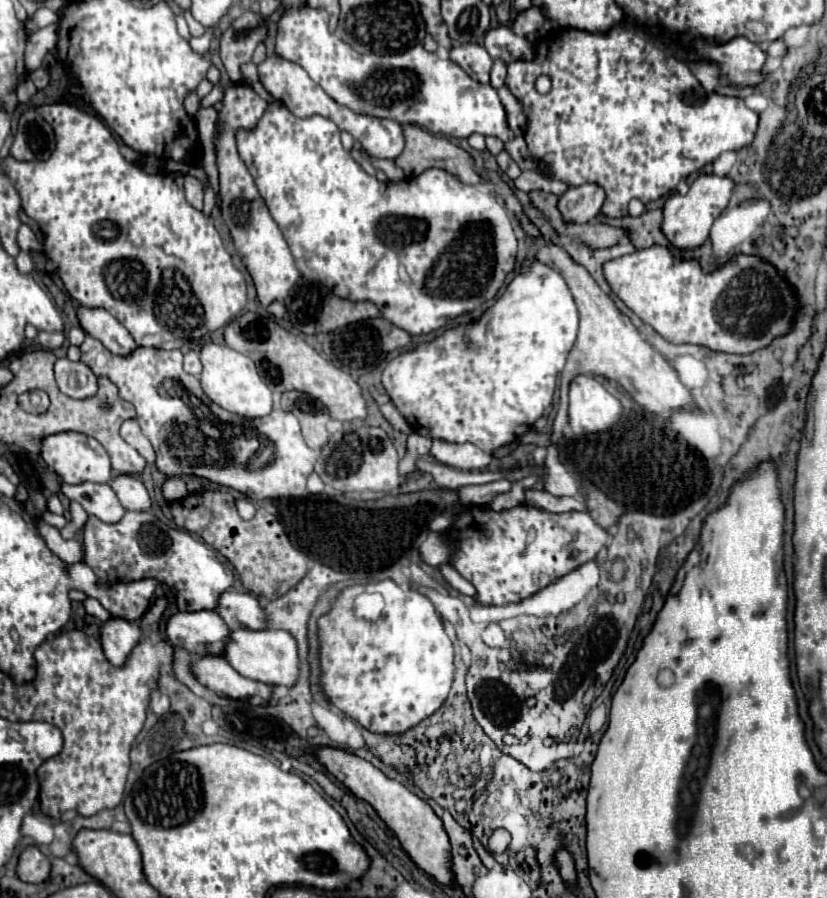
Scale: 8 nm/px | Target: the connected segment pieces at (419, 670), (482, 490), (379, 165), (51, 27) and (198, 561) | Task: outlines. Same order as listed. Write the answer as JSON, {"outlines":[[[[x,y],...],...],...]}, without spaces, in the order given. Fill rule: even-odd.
{"outlines":[[[[394,580],[344,588],[330,612],[318,618],[318,646],[320,690],[330,704],[374,734],[402,734],[430,718],[444,704],[454,680],[454,646],[434,604],[418,590],[402,588]],[[360,592],[380,592],[386,600],[382,616],[372,624],[354,618],[354,596]]],[[[506,478],[490,482],[490,484],[482,484],[482,486],[460,486],[458,492],[458,500],[462,502],[462,506],[484,506],[490,504],[494,496],[508,492],[510,490],[510,482]]],[[[368,158],[368,160],[376,170],[382,170],[390,182],[398,182],[404,178],[404,172],[392,160],[376,160],[376,158]]],[[[60,20],[36,30],[28,42],[26,42],[26,52],[24,52],[24,62],[26,62],[26,70],[28,74],[38,70],[42,66],[42,60],[46,56],[48,50],[56,48],[56,32],[58,32]]],[[[128,510],[124,518],[116,524],[104,524],[98,518],[90,516],[84,524],[84,562],[94,570],[98,582],[102,584],[116,584],[116,582],[136,582],[144,578],[154,578],[158,584],[170,590],[172,600],[176,602],[180,612],[198,612],[198,610],[214,610],[218,604],[218,596],[232,588],[234,574],[230,566],[222,560],[214,548],[206,546],[204,542],[192,538],[190,532],[178,530],[162,522],[152,510],[148,512],[132,512]]]]}

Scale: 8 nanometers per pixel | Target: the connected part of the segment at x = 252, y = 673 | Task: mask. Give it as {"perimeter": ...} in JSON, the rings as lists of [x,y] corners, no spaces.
{"perimeter":[[[272,628],[230,630],[222,656],[238,674],[264,684],[292,686],[298,678],[298,648],[296,648],[296,640],[286,630],[272,630]]]}

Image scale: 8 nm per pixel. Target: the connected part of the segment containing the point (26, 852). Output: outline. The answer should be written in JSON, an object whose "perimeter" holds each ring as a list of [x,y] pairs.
{"perimeter":[[[26,846],[18,858],[16,874],[22,882],[44,882],[50,874],[50,860],[36,846]]]}

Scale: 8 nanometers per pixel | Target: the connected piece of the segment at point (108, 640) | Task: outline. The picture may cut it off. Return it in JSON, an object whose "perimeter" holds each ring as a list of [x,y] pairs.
{"perimeter":[[[110,618],[100,624],[100,644],[104,656],[114,666],[126,662],[132,648],[140,642],[140,626],[136,622],[128,622],[124,618]]]}

